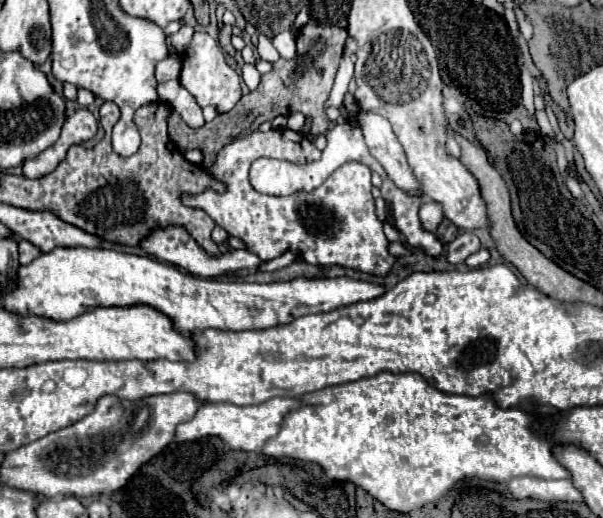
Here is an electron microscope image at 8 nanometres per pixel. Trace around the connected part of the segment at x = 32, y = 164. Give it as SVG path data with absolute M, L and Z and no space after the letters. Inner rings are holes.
M49 147L39 157L35 157L33 161L27 161L23 165L23 175L29 177L29 179L39 179L39 177L51 173L53 169L55 169L55 165L53 165L53 147Z

